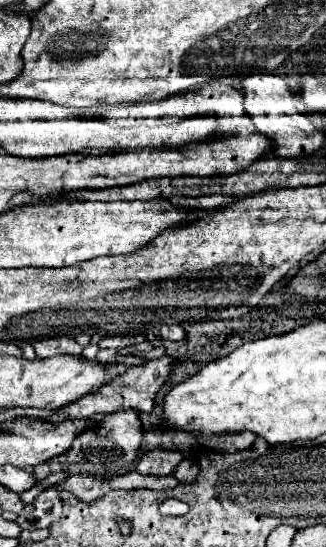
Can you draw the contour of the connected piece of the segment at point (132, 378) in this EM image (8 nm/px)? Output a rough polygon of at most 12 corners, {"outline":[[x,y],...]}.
{"outline":[[171,358],[127,368],[103,390],[45,420],[63,422],[125,410],[153,410]]}

